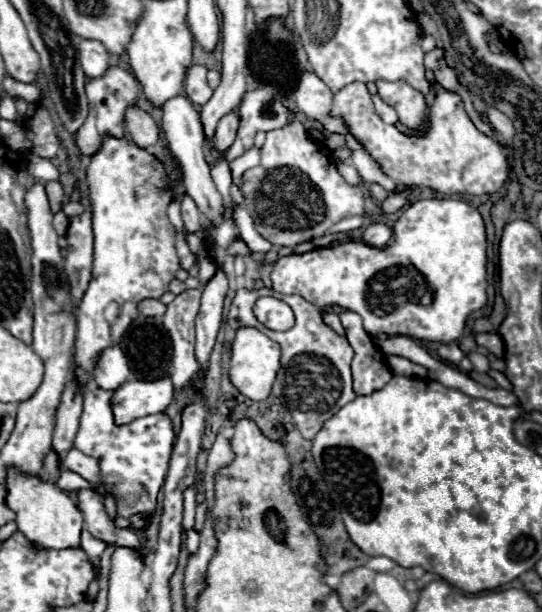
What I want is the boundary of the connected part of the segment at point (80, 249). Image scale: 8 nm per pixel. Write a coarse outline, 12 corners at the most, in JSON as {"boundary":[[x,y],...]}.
{"boundary":[[92,211],[70,219],[64,267],[76,301],[92,271]]}

